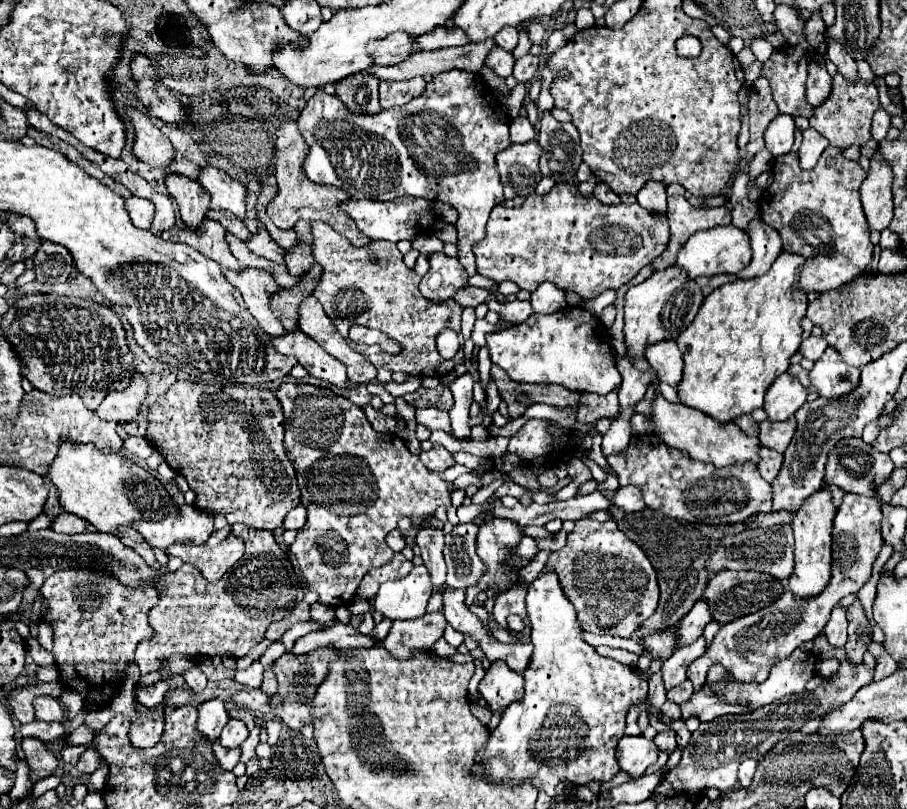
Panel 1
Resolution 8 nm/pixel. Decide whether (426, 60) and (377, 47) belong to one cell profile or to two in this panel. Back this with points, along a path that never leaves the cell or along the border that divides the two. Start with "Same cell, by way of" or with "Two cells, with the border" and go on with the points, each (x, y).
Two cells, with the border (375, 63), (381, 64), (382, 66), (398, 65), (399, 63), (402, 63), (407, 57), (410, 57), (414, 52), (416, 52), (416, 50), (418, 50)

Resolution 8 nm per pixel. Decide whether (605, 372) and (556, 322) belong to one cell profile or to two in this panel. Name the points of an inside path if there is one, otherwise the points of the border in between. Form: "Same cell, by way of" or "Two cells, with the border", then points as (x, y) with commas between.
Same cell, by way of (564, 333)

